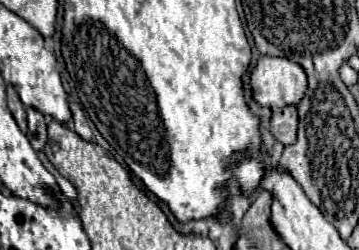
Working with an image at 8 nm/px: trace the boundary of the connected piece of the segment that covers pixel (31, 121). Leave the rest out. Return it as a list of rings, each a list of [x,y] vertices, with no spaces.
[[[32,107],[26,109],[26,115],[28,115],[28,141],[34,147],[34,151],[40,151],[46,143],[46,119]]]

